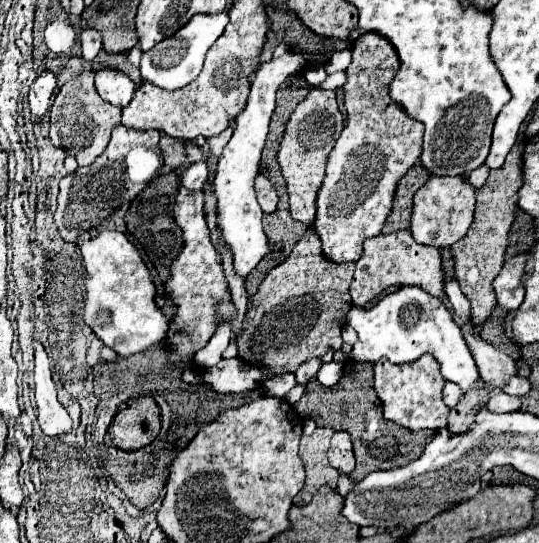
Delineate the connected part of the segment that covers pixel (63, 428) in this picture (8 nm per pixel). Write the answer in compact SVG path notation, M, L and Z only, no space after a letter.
M36 365L34 369L36 381L36 407L38 407L38 423L46 435L62 435L72 431L72 417L66 407L58 401L56 383L52 379L50 365Z

